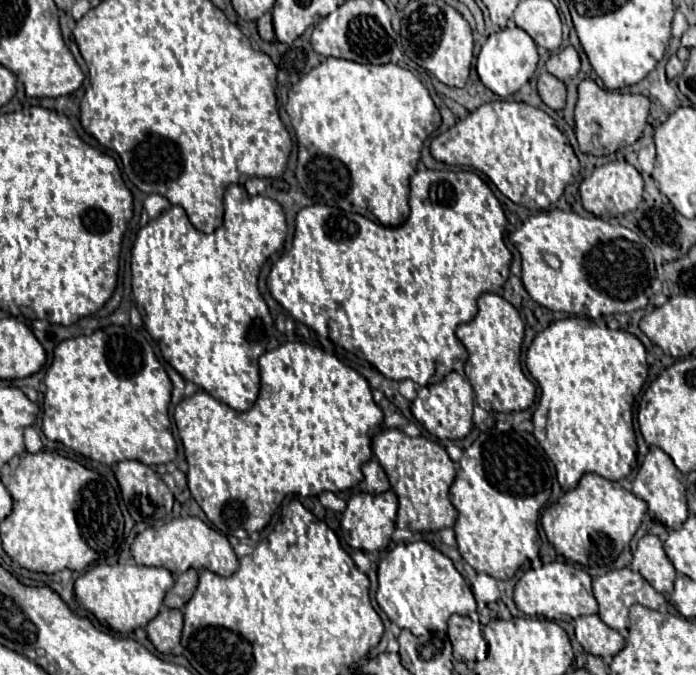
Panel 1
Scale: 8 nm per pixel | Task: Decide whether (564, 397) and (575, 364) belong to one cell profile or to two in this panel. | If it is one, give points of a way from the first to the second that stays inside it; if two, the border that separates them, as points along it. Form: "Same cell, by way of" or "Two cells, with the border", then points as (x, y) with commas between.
Same cell, by way of (566, 379), (574, 373)

